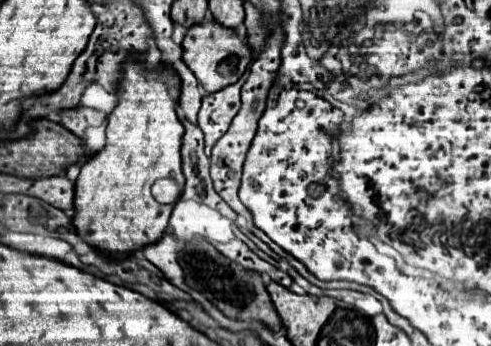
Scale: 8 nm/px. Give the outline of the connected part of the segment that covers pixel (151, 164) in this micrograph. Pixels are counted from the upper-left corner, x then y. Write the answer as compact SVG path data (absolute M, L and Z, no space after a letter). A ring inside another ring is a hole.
M130 61L126 63L124 67L124 73L122 73L122 83L120 83L120 89L118 89L118 97L120 97L120 103L114 107L114 111L108 115L108 127L106 127L106 149L92 155L80 169L80 175L78 175L78 181L76 181L76 189L74 189L74 217L72 217L72 225L76 227L76 233L80 237L84 237L84 241L92 247L96 247L102 255L108 255L112 259L126 259L130 253L138 251L138 249L144 249L148 245L154 245L166 231L166 225L168 225L168 219L170 219L170 213L172 213L172 205L160 205L152 193L150 193L150 187L154 185L154 181L158 181L160 177L170 177L174 179L178 185L184 185L184 175L182 175L182 167L180 167L180 141L182 141L182 135L184 135L184 127L180 123L180 119L176 117L176 103L178 103L178 87L180 87L180 79L178 75L174 75L174 71L170 71L170 67L160 67L158 71L148 71L140 61Z

